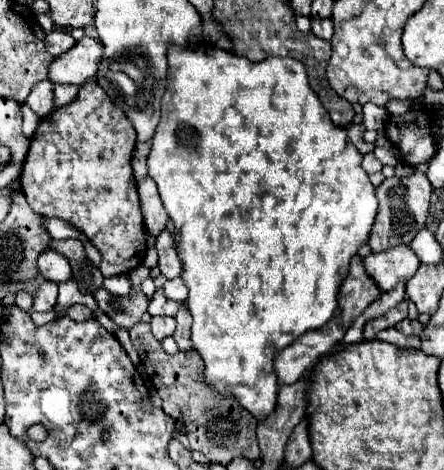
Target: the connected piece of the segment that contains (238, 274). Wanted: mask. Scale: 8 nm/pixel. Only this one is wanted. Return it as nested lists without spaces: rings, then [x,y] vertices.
[[[170,44],[168,80],[166,80],[166,92],[162,96],[162,118],[152,136],[148,174],[156,182],[162,204],[176,226],[176,250],[182,260],[182,280],[190,288],[186,304],[194,318],[192,342],[194,348],[200,352],[200,356],[206,354],[210,348],[210,336],[208,334],[202,336],[200,332],[204,332],[208,324],[214,324],[216,328],[216,366],[206,366],[204,370],[206,382],[218,392],[230,390],[234,398],[240,400],[240,404],[256,418],[266,418],[276,406],[278,376],[272,366],[274,352],[292,344],[306,330],[320,328],[332,318],[336,310],[338,288],[342,284],[342,276],[346,274],[348,262],[358,252],[358,248],[366,244],[370,236],[370,228],[378,212],[378,200],[374,196],[374,186],[370,184],[368,174],[360,164],[362,164],[362,154],[348,140],[346,130],[330,120],[330,114],[326,112],[326,108],[322,106],[322,102],[308,84],[308,76],[302,62],[298,62],[298,70],[290,70],[286,58],[266,58],[262,62],[250,62],[248,58],[234,56],[210,44],[198,44],[194,48],[180,48]]]

